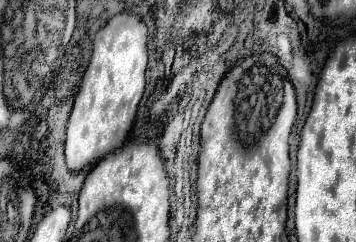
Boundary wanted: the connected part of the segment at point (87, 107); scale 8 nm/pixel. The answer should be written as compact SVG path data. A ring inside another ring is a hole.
M114 16L102 30L96 32L90 64L82 76L80 92L74 98L66 130L66 164L70 170L92 166L110 150L124 144L146 86L146 44L148 28L138 16Z

